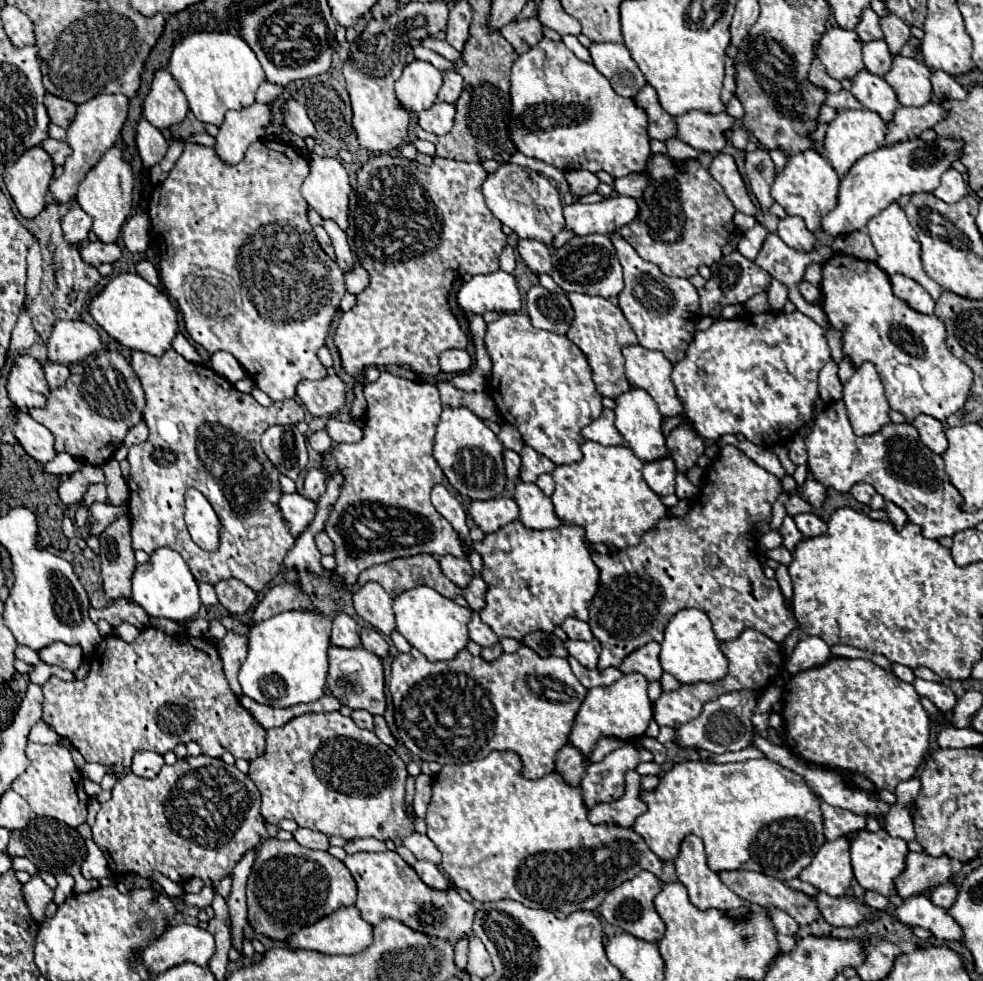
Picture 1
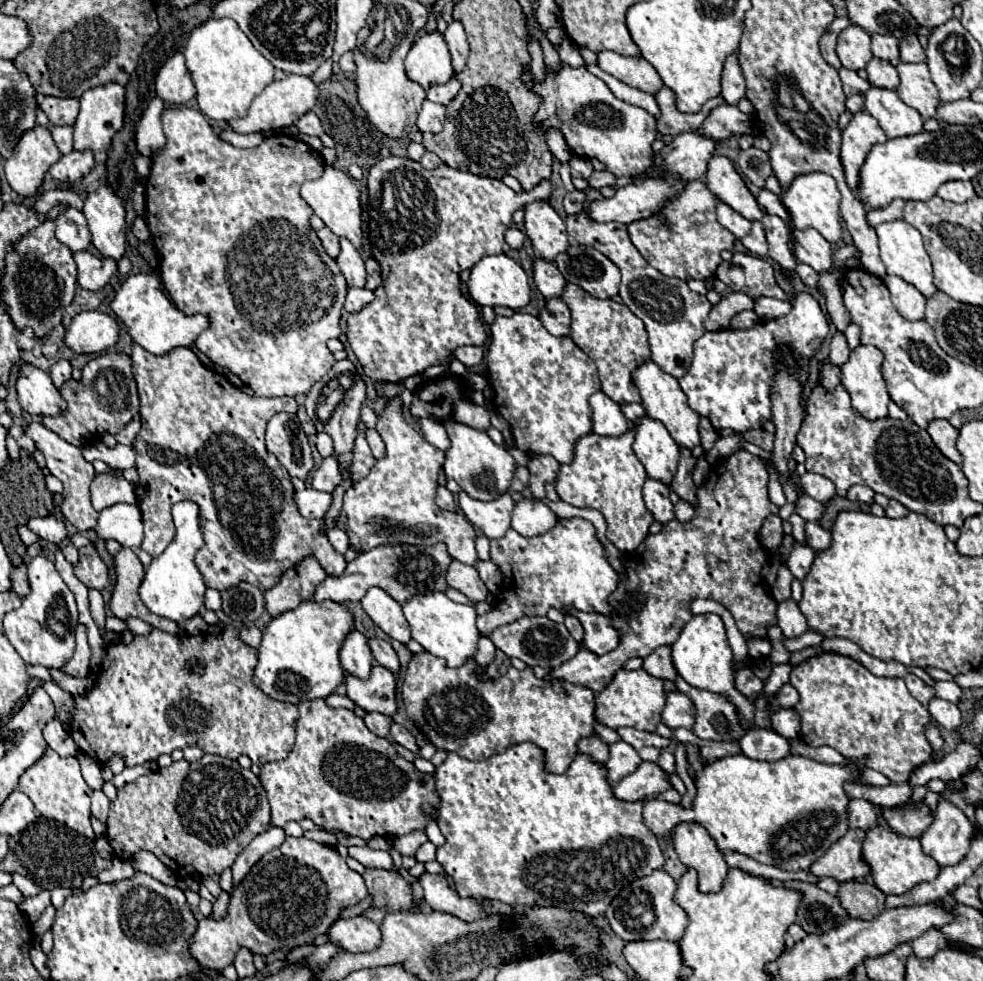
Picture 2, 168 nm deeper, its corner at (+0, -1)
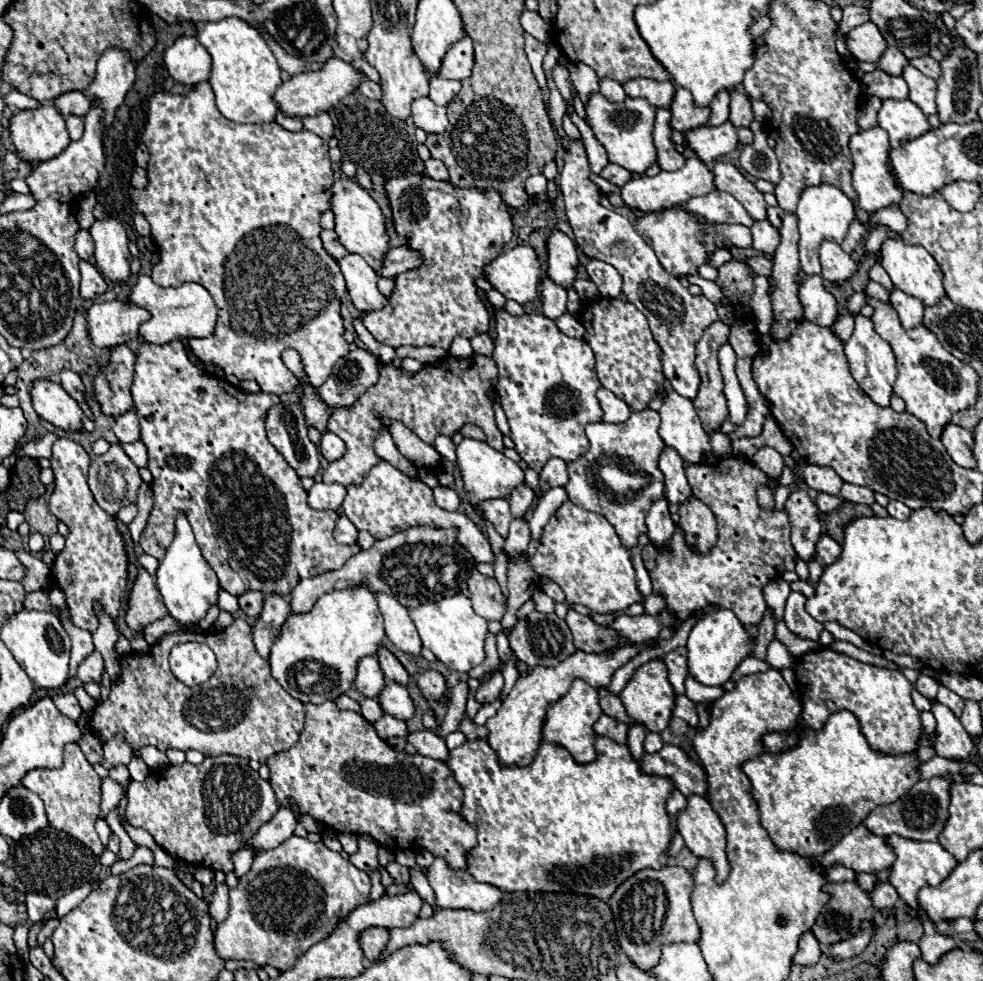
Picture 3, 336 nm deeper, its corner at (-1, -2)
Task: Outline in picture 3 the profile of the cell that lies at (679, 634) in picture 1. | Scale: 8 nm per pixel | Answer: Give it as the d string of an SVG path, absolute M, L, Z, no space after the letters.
M718 609L712 615L704 615L692 627L686 649L688 649L690 675L698 683L714 687L714 685L724 685L732 677L732 673L740 665L740 661L752 653L752 643L748 639L744 625L736 619L736 615L730 609Z

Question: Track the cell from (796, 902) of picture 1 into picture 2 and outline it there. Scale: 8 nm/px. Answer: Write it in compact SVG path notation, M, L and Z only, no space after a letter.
M773 880L775 886L791 886L793 890L803 890L803 902L797 910L797 920L799 926L807 932L807 934L825 934L833 928L837 928L839 924L843 924L843 920L847 918L845 908L841 906L837 896L827 894L825 890L817 888L811 882L777 882Z

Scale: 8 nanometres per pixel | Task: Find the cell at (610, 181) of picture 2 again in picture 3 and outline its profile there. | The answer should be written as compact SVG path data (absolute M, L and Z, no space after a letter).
M610 163L610 165L606 165L606 167L602 169L600 177L604 177L604 179L608 179L610 183L614 183L614 185L622 187L626 181L630 181L632 173L630 173L630 171L626 171L626 169L624 169L624 167L620 167L620 165Z

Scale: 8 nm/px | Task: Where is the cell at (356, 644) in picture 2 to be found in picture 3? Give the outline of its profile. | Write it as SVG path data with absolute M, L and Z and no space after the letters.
M376 655L360 659L354 685L366 697L376 697L382 691L382 687L386 685L386 679L384 679L384 673L378 667Z

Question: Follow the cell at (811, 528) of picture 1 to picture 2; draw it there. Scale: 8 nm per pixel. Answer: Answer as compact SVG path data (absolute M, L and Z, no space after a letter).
M807 522L805 532L807 532L807 544L815 552L823 552L823 550L827 550L831 546L831 532L823 530L819 522Z

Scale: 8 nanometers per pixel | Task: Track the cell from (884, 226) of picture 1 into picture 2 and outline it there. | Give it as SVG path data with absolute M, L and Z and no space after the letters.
M895 220L895 222L879 224L875 228L875 232L879 236L881 260L883 260L885 268L887 268L887 274L893 274L893 276L903 278L907 284L915 286L925 298L931 298L937 292L937 288L933 284L933 268L931 268L929 254L925 252L921 234L913 226L909 226L905 220Z

